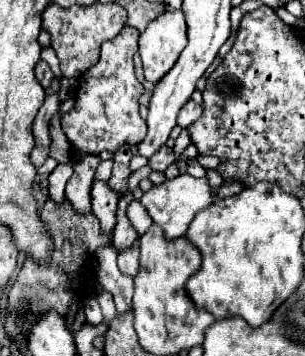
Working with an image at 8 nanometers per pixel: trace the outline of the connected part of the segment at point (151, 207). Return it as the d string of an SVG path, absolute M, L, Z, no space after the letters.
M180 174L172 180L166 180L158 186L152 186L148 192L144 192L142 196L142 206L148 210L148 214L152 216L152 220L164 230L164 236L168 240L174 240L174 238L180 238L186 234L190 222L194 220L194 216L216 202L216 192L210 188L208 184L208 178L194 178L190 174Z

